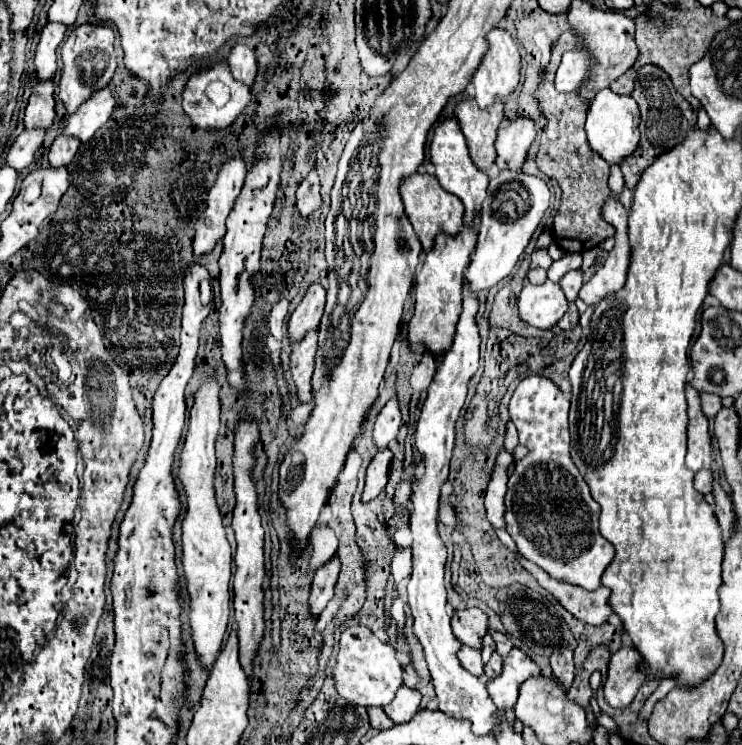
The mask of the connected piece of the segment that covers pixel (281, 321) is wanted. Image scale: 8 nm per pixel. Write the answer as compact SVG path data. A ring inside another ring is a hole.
M279 301L279 303L273 307L271 315L269 315L267 327L269 327L269 333L271 333L277 341L283 339L283 325L285 325L287 309L289 309L289 301Z

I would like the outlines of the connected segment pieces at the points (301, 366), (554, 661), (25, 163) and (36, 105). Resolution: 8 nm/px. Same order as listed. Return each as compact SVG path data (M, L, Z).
M309 331L291 353L291 373L297 385L297 397L301 403L307 403L313 399L311 375L313 375L315 351L317 351L317 331Z
M569 647L557 651L551 655L551 667L553 667L553 673L555 677L565 685L569 687L573 683L573 677L575 677L575 663L573 663L573 651Z
M23 131L9 147L7 167L15 171L23 171L25 167L29 167L29 163L35 159L35 151L43 143L43 135L45 131Z
M53 81L35 83L35 89L25 107L25 129L49 129L55 119L55 99L53 99Z

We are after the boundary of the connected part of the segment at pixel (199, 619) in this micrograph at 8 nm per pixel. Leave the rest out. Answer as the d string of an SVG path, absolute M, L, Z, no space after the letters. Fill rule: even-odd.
M215 375L205 379L195 393L195 403L189 413L189 429L177 467L177 477L187 491L187 511L183 519L183 569L187 591L191 595L191 629L195 649L201 655L201 665L211 667L229 621L229 579L231 579L231 547L225 537L223 519L215 503L215 439L219 431L219 385Z

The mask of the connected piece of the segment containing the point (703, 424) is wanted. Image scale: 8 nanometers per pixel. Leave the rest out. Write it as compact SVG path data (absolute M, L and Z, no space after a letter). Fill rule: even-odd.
M687 385L687 403L689 403L689 427L687 427L687 455L685 465L693 473L701 469L711 469L713 455L711 455L711 435L709 435L709 423L707 417L701 411L699 405L699 393Z

